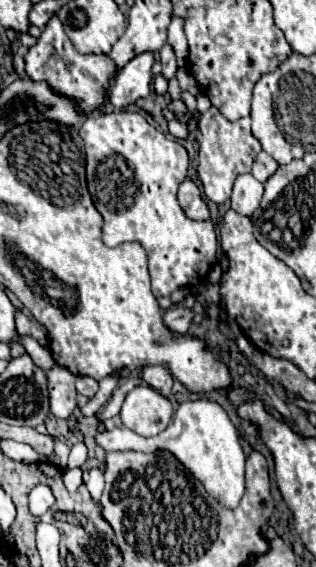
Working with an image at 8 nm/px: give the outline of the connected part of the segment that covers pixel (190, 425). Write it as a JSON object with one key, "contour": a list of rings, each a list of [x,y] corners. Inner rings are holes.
{"contour":[[[195,400],[195,402],[183,402],[169,428],[165,428],[161,434],[143,438],[135,432],[129,432],[127,428],[113,428],[107,432],[97,434],[97,444],[105,450],[137,450],[137,452],[155,452],[155,450],[167,450],[171,452],[213,496],[219,504],[225,508],[235,508],[245,492],[245,454],[239,444],[237,428],[229,420],[227,412],[209,400]]]}

